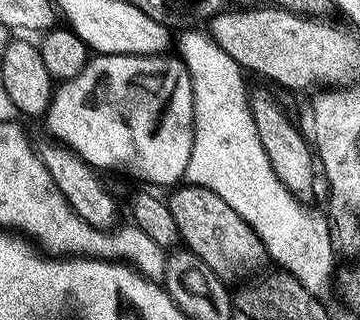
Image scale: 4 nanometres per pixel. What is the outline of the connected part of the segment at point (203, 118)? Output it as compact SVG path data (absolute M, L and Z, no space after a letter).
M187 29L182 32L178 50L185 56L187 70L191 72L191 88L193 89L193 117L195 118L195 136L193 149L189 153L189 165L185 176L187 183L196 183L199 187L217 193L221 200L227 201L250 225L262 241L266 254L276 259L282 270L288 271L313 297L324 301L330 300L333 293L333 276L337 271L337 252L333 246L333 236L326 222L318 223L304 204L289 193L289 189L273 173L273 165L269 165L269 157L265 157L265 149L261 145L261 137L257 137L257 125L253 125L251 104L248 92L243 92L244 72L239 64L224 51L214 51L208 32L203 29Z

